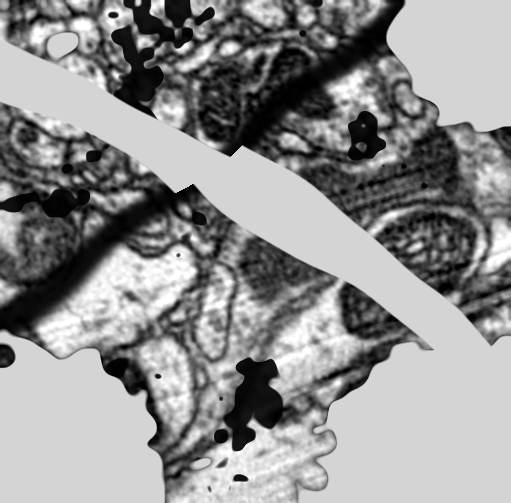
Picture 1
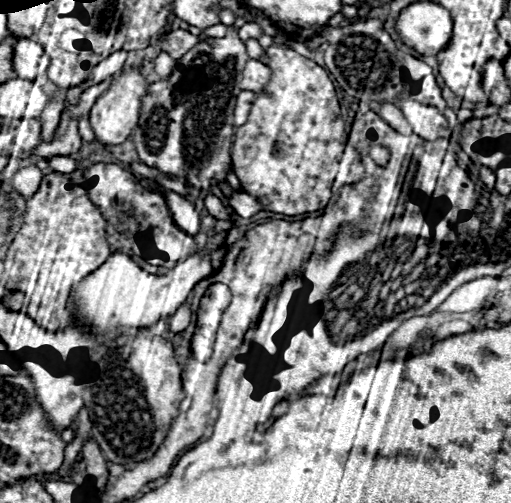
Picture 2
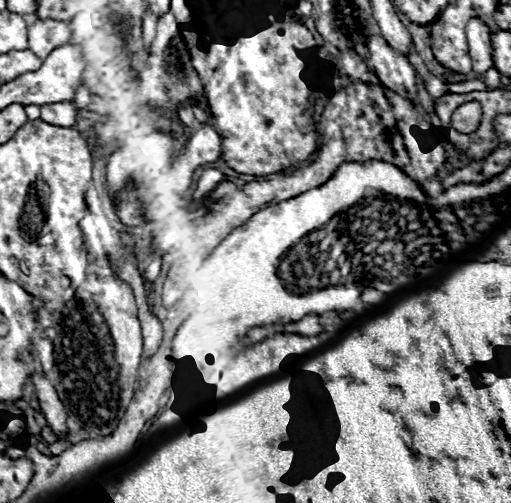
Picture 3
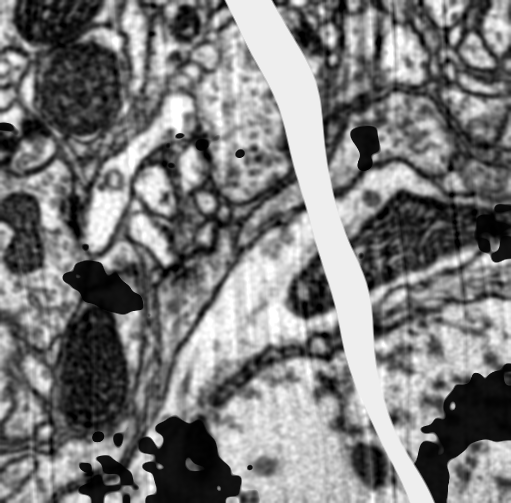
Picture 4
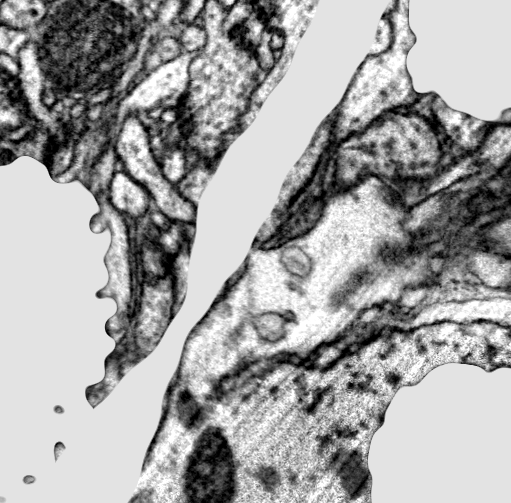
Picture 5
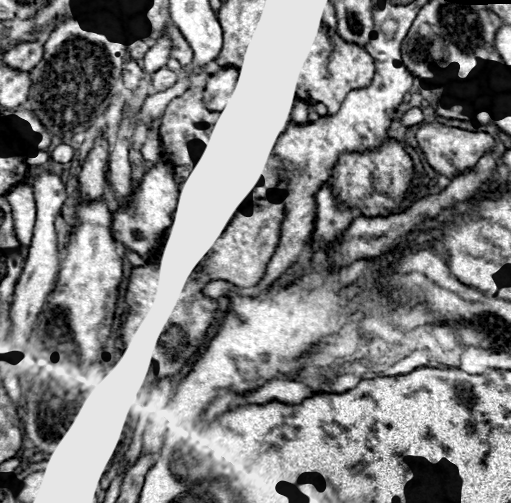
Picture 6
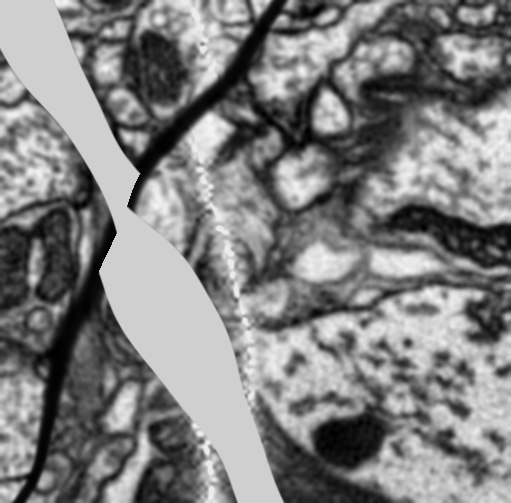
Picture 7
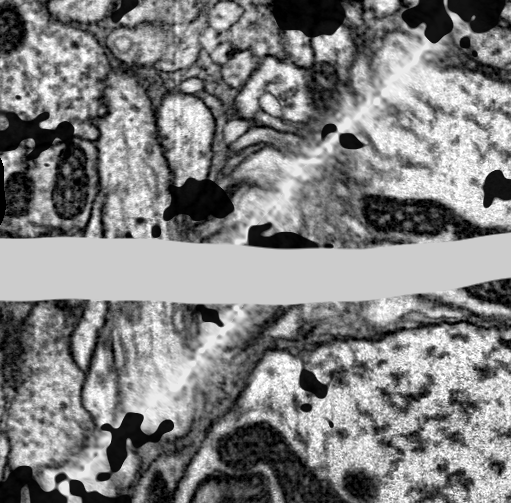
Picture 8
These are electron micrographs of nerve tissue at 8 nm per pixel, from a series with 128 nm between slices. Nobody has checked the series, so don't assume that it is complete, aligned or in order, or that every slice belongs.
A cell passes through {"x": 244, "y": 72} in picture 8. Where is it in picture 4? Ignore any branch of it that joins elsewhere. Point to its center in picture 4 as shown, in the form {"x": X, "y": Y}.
{"x": 243, "y": 103}

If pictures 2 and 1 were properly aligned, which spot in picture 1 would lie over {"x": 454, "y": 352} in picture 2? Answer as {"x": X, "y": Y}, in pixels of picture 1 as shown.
{"x": 492, "y": 309}

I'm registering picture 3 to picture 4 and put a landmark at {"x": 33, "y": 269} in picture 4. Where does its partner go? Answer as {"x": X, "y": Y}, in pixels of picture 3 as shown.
{"x": 33, "y": 243}

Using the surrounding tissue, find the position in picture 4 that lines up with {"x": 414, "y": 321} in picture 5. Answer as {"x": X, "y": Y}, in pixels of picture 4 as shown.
{"x": 439, "y": 297}

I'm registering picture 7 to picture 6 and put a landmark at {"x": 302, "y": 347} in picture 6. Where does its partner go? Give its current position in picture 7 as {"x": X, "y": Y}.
{"x": 322, "y": 265}

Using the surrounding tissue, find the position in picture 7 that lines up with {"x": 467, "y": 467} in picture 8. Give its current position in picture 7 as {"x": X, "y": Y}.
{"x": 450, "y": 433}

